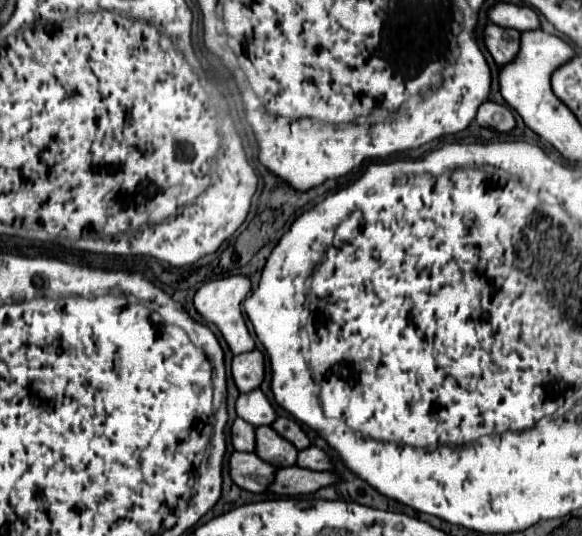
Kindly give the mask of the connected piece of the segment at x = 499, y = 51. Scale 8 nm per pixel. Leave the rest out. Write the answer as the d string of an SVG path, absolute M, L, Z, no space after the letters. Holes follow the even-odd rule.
M487 24L483 32L483 42L497 64L507 64L515 58L519 50L519 32L511 28L507 30L503 26ZM507 32L509 32L509 42L507 42Z

